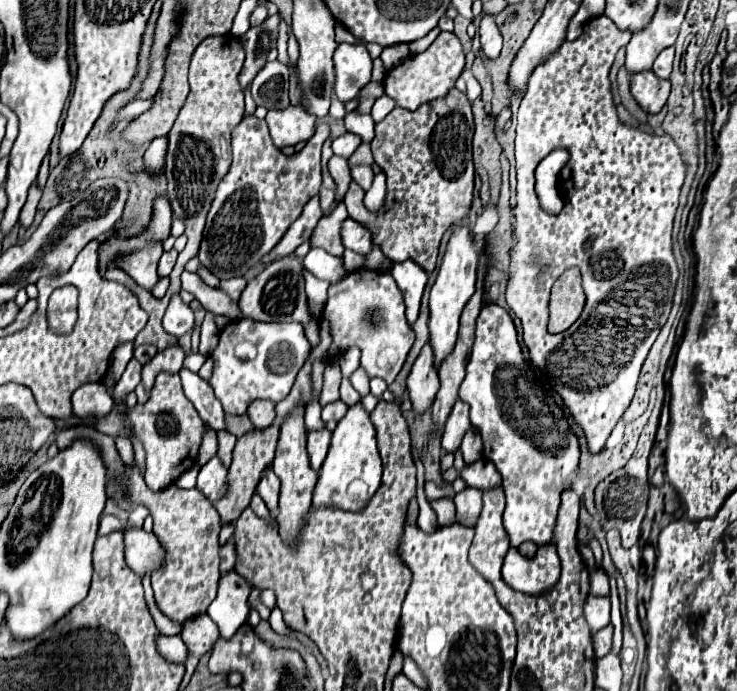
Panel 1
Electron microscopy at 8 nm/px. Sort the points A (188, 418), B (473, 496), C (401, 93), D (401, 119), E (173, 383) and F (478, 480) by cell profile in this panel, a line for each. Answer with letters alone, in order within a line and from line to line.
A E
B
C
D
F

